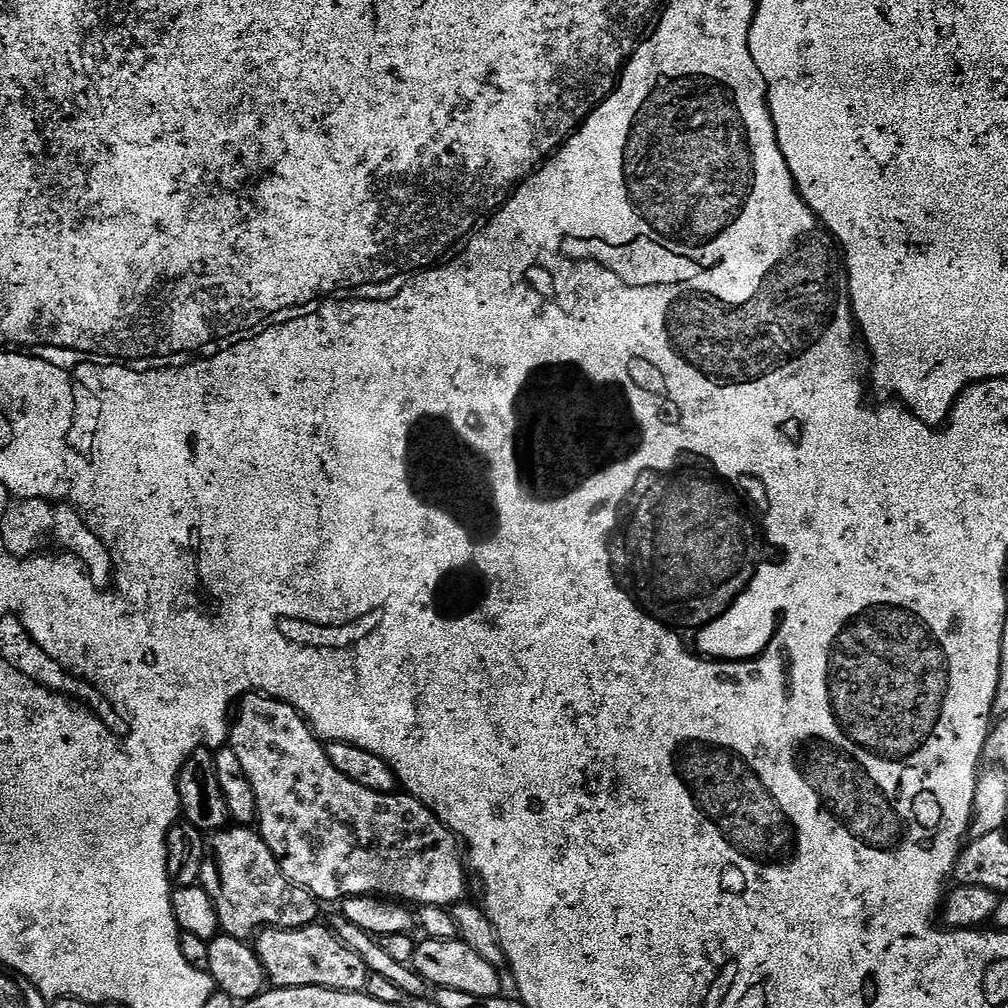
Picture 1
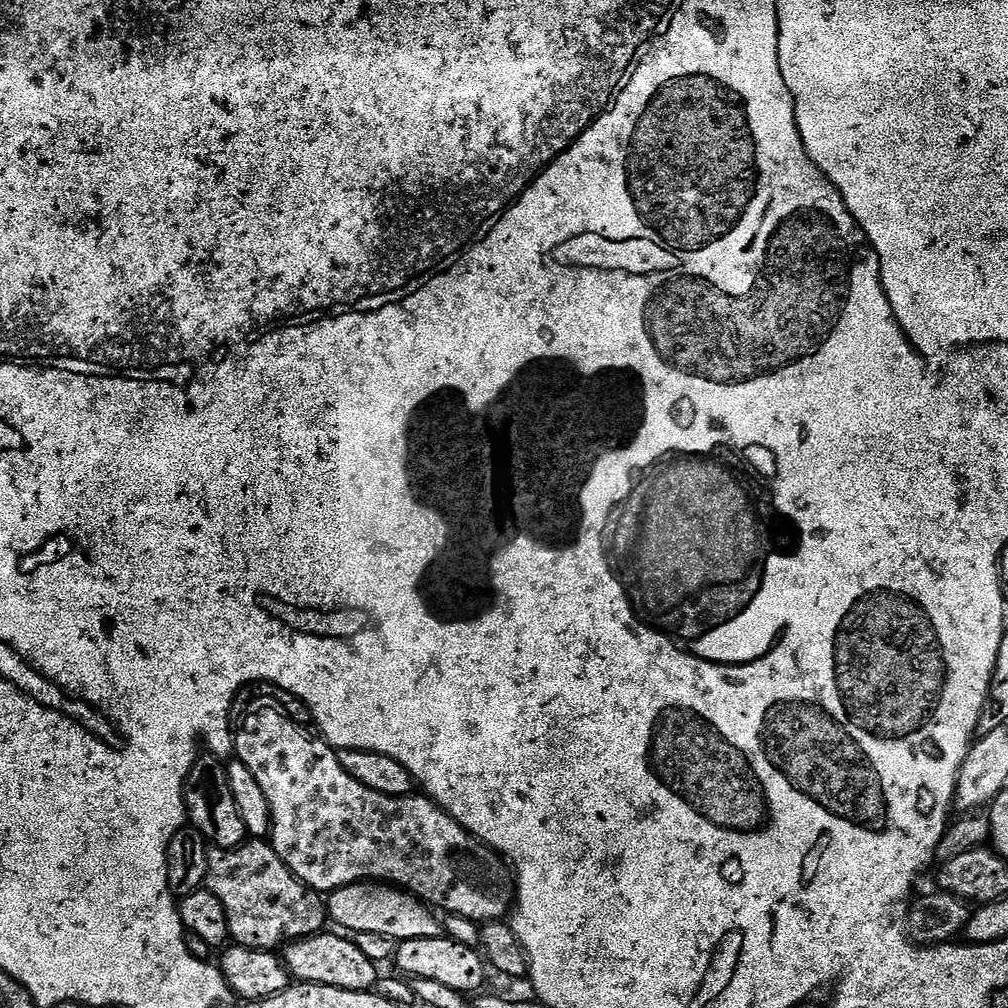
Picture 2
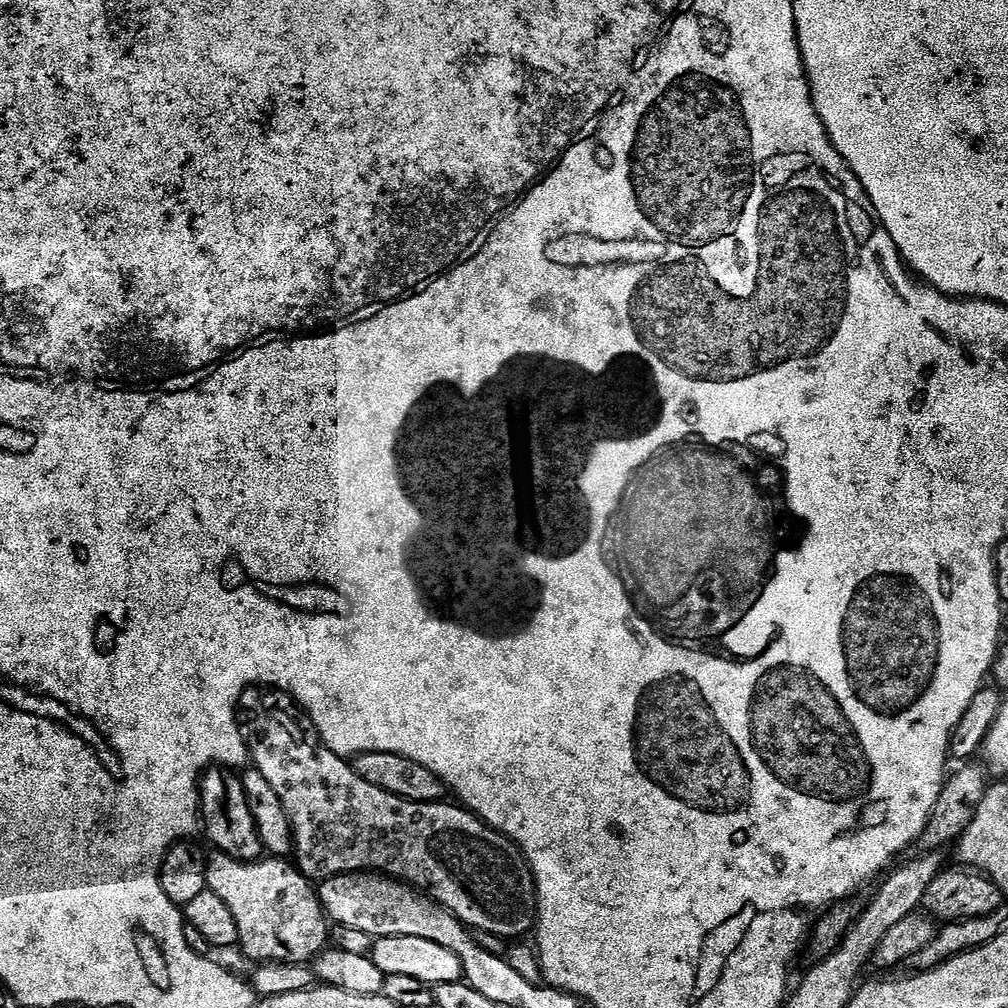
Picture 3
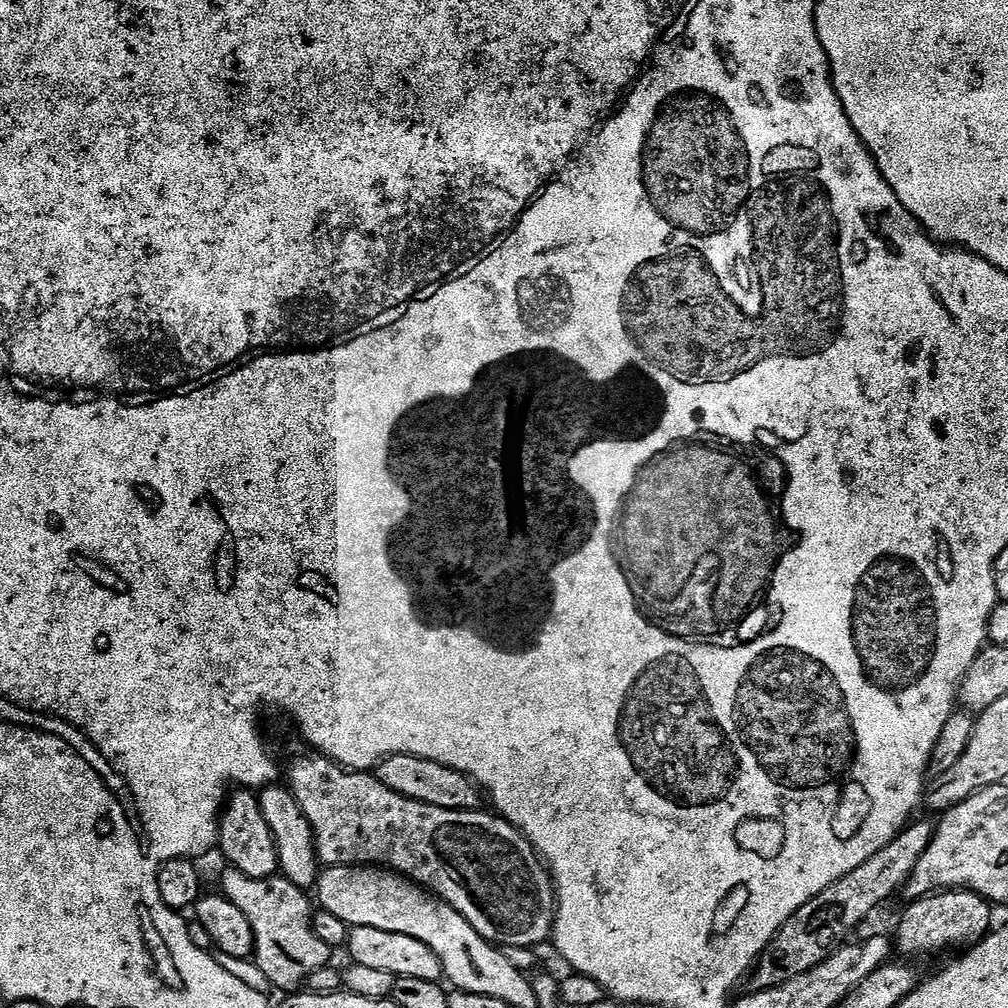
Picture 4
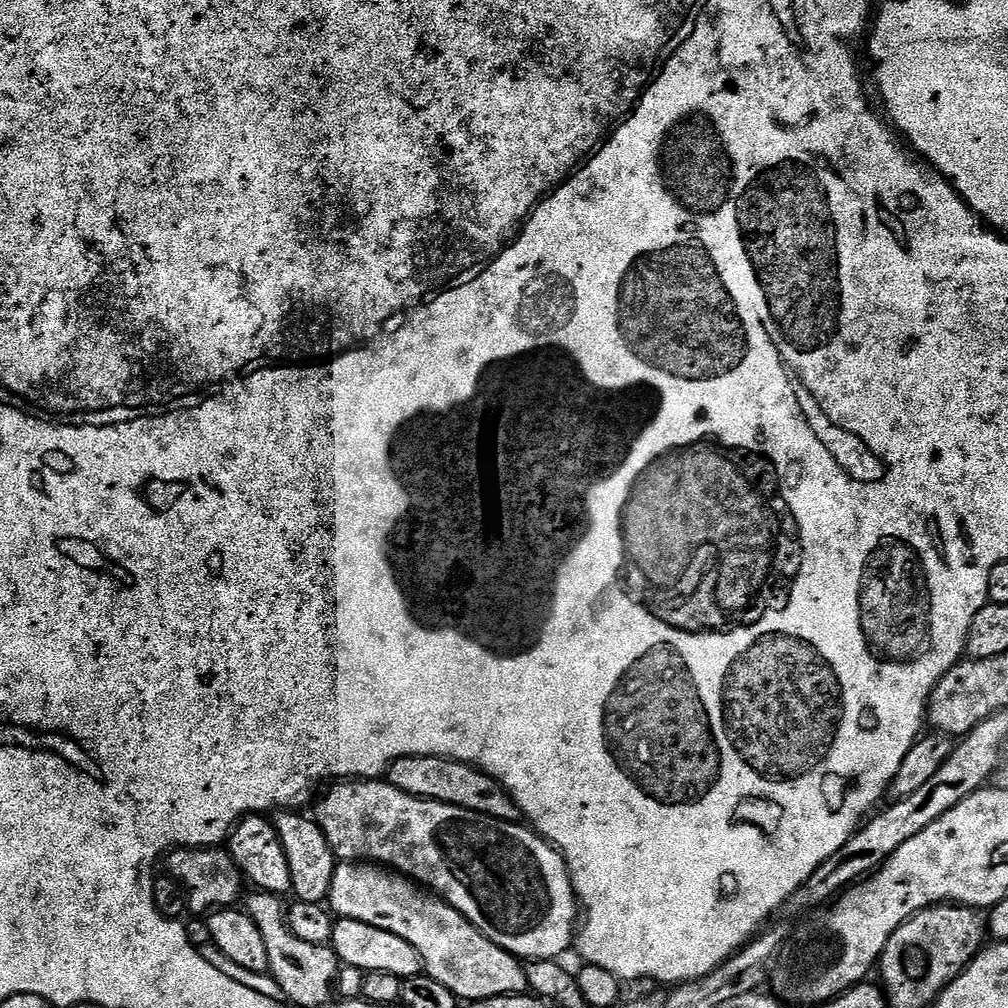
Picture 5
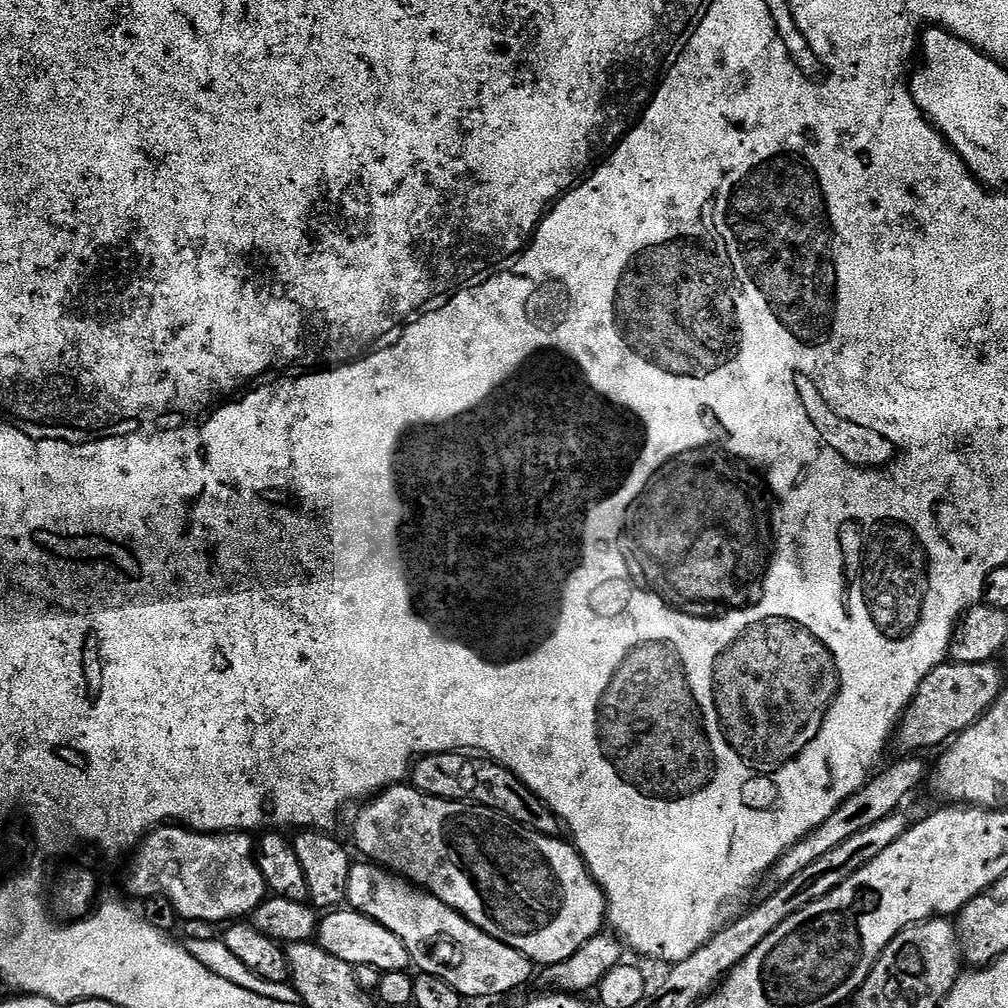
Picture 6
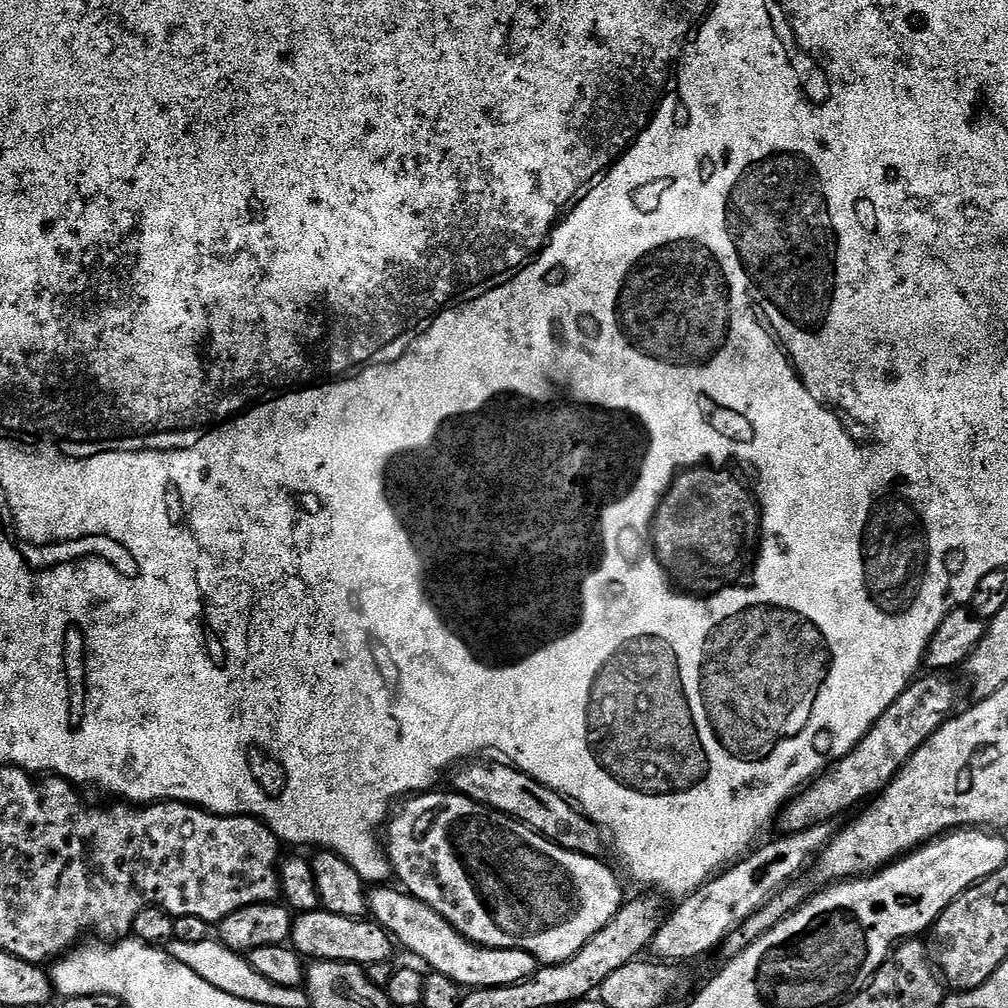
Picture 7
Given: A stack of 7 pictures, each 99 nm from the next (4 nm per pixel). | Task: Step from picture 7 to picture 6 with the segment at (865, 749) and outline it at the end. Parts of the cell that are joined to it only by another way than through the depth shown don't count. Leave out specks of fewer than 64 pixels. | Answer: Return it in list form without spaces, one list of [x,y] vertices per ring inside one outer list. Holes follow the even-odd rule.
[[[945,662],[930,670],[930,674],[922,678],[922,686],[918,686],[916,696],[900,718],[894,733],[895,743],[900,743],[908,751],[905,753],[920,754],[923,748],[939,749],[970,726],[977,724],[991,710],[992,703],[1000,697],[1000,691],[1006,686],[998,665],[996,662]]]

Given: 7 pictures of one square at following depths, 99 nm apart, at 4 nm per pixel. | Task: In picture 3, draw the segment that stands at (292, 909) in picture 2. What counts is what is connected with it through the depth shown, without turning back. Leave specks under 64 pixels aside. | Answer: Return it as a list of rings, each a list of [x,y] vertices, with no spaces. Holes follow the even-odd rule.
[[[213,851],[208,856],[208,869],[206,870],[206,878],[208,879],[208,891],[218,894],[218,898],[222,898],[222,902],[226,902],[226,907],[230,909],[230,914],[234,917],[234,922],[238,925],[238,938],[240,943],[238,945],[239,951],[244,951],[250,959],[256,960],[257,965],[266,963],[270,964],[308,964],[315,961],[316,957],[321,952],[325,951],[326,945],[330,940],[330,921],[324,915],[324,907],[320,901],[320,893],[317,885],[310,881],[300,873],[300,869],[296,867],[295,863],[289,862],[284,858],[261,858],[254,862],[238,862],[238,858],[230,858],[226,854]]]

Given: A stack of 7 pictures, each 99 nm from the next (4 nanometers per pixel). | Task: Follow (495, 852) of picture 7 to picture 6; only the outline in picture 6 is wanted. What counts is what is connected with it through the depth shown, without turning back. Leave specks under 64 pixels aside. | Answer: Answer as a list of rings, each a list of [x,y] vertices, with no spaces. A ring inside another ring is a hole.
[[[404,782],[394,784],[391,788],[385,788],[383,792],[371,797],[364,807],[368,808],[361,810],[360,817],[357,818],[356,825],[352,828],[352,840],[356,843],[357,850],[364,855],[361,857],[365,861],[379,864],[381,868],[387,868],[389,872],[403,876],[405,880],[411,880],[417,888],[424,889],[434,898],[446,902],[446,906],[450,906],[458,914],[465,916],[471,924],[478,926],[478,930],[490,934],[490,938],[498,938],[498,942],[521,952],[533,965],[547,966],[566,962],[566,958],[570,958],[581,946],[590,942],[590,938],[601,935],[603,928],[600,927],[605,927],[606,924],[608,902],[604,899],[604,891],[598,886],[598,882],[584,864],[584,859],[567,839],[544,836],[541,832],[535,832],[533,828],[527,828],[506,818],[500,812],[483,808],[477,804],[463,804],[461,800],[434,798]]]

